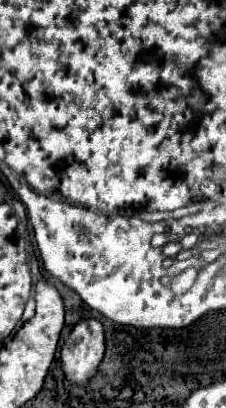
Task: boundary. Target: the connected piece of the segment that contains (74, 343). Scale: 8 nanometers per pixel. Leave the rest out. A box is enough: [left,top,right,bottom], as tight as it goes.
[61,318,105,384]

